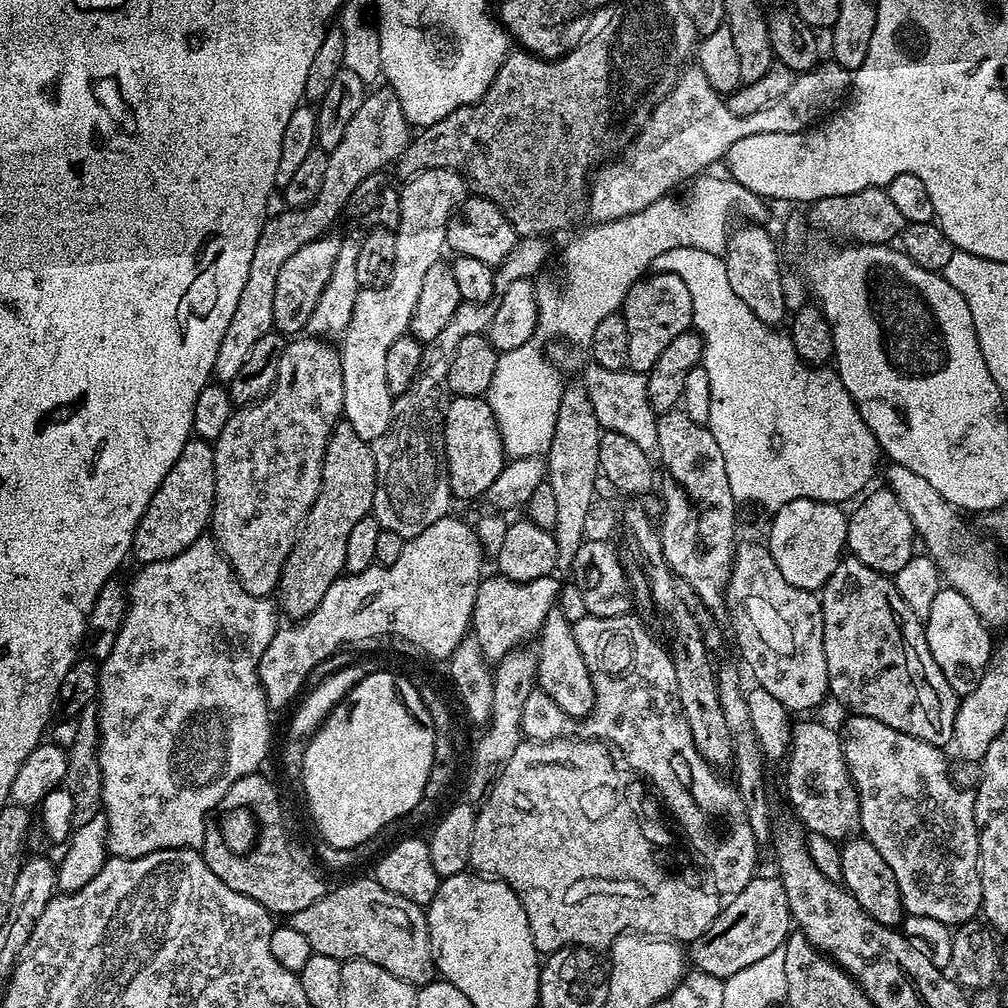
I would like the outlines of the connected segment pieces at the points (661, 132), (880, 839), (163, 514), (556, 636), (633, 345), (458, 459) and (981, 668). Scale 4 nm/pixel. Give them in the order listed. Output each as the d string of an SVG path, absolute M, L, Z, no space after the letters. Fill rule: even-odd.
M821 62L808 72L799 73L793 79L796 81L769 108L760 106L750 114L739 116L730 114L721 93L714 91L706 74L702 74L702 70L698 66L685 67L684 71L679 73L676 85L670 90L670 94L650 114L650 118L644 123L643 128L633 136L632 143L615 158L609 159L607 163L597 167L591 173L586 205L587 215L589 217L592 215L593 221L603 222L626 218L630 214L646 210L646 206L669 195L673 191L671 188L679 180L689 181L691 178L701 175L705 170L711 169L708 167L715 160L716 163L723 161L730 146L734 146L734 142L738 142L738 138L750 138L750 134L794 134L813 127L821 117L831 113L849 95L852 77L853 73L840 64Z
M855 714L849 715L847 718L849 720L845 722L844 728L842 727L844 761L848 764L852 780L858 790L862 836L863 839L871 842L874 850L878 850L878 854L882 854L882 858L886 858L886 866L890 866L890 870L894 870L894 878L898 882L900 897L904 899L905 913L922 918L938 918L938 922L949 926L959 926L968 920L977 919L982 912L982 882L980 881L980 847L978 846L980 831L976 829L976 815L974 814L975 795L971 791L967 792L966 789L959 788L948 777L948 760L943 756L945 753L941 749L935 748L930 742L922 742L910 734L902 734L898 730L886 726L886 722L878 722L874 718Z
M190 438L186 442L178 462L174 462L170 474L166 474L166 478L162 478L162 486L158 486L154 498L150 498L150 506L146 506L146 514L142 514L142 518L138 522L138 530L134 534L131 555L137 556L140 559L139 563L145 565L169 560L178 554L182 554L182 550L186 550L195 540L199 540L205 535L212 518L212 506L215 503L214 447L207 440Z
M557 604L550 608L539 634L537 647L537 685L548 696L557 697L557 703L568 716L583 718L592 711L596 699L594 698L593 680L589 676L582 652L578 648L573 623L566 618L563 605Z
M653 271L636 281L636 285L628 291L624 300L622 315L626 322L626 330L630 334L630 354L628 368L633 372L649 373L654 362L678 338L678 334L692 328L692 303L690 290L682 278L673 272Z
M453 395L449 399L444 423L444 459L448 465L452 495L457 501L483 497L494 478L502 474L506 463L504 439L484 396Z
M947 586L941 587L938 598L934 598L930 614L924 621L926 642L930 646L930 654L934 654L934 662L946 674L946 682L956 691L957 697L970 694L982 679L987 669L994 645L989 625L976 613L974 606L966 602L966 598L958 590Z

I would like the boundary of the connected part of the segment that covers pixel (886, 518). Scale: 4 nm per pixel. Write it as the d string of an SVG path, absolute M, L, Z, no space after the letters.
M881 486L877 492L871 492L869 491L859 501L861 504L853 512L851 510L847 517L848 541L846 548L851 555L866 562L874 570L885 574L894 574L898 570L902 570L902 566L906 566L906 562L910 562L910 558L917 551L916 528L910 520L910 514L904 509L902 502L898 502L898 498L892 493L891 488Z

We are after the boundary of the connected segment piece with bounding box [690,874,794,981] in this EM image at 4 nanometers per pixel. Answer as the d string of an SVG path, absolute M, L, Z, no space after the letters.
M757 874L741 892L723 905L719 918L697 940L691 941L690 960L691 963L692 960L696 963L694 965L699 971L716 975L725 981L738 974L738 970L754 966L754 962L766 958L766 954L774 954L774 950L783 948L793 928L794 921L790 898L786 898L786 886L782 886L782 882L775 875Z

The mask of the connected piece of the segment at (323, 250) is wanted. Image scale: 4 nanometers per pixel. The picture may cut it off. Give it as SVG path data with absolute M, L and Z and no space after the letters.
M325 234L314 242L302 246L295 254L286 258L282 270L278 270L278 282L274 282L274 318L275 331L288 338L296 338L307 329L310 314L314 314L314 306L318 306L318 298L326 290L330 278L334 274L334 266L340 253L339 235Z

